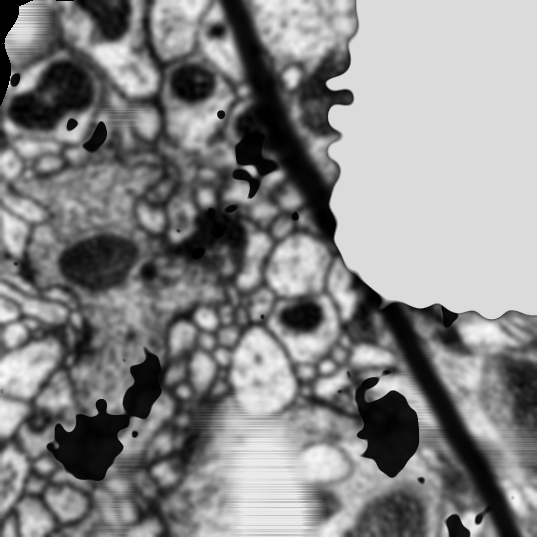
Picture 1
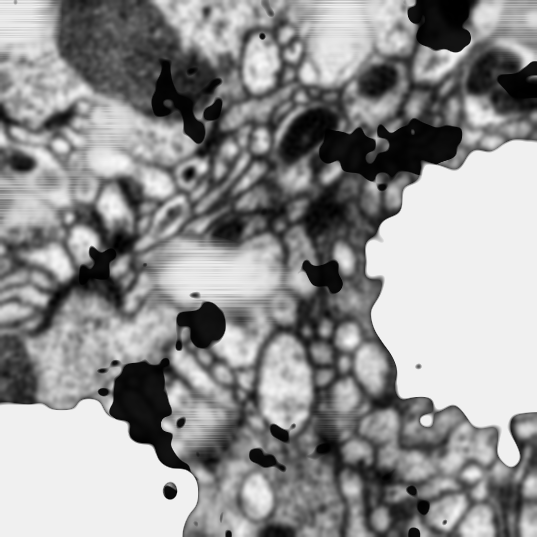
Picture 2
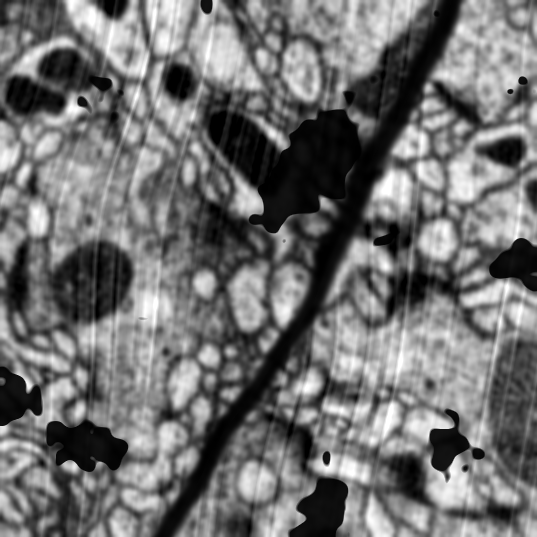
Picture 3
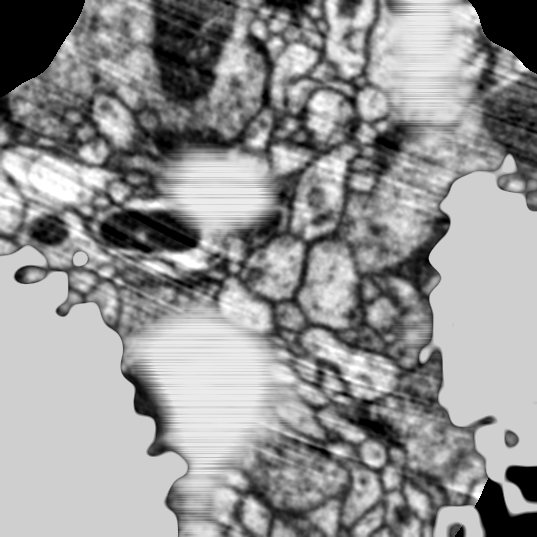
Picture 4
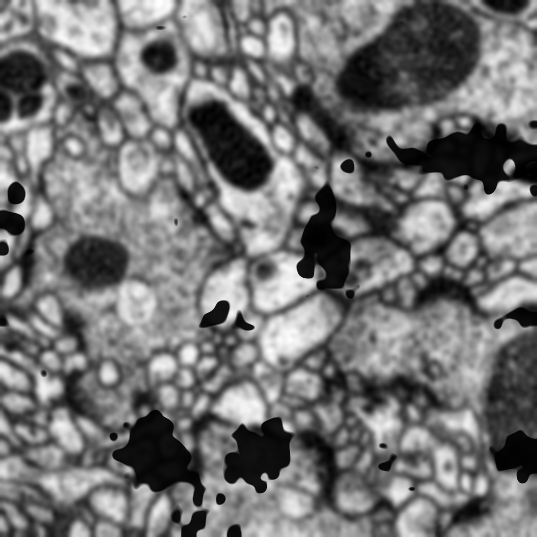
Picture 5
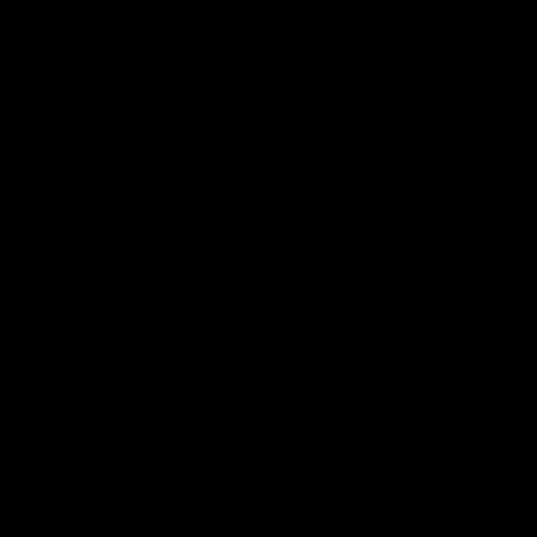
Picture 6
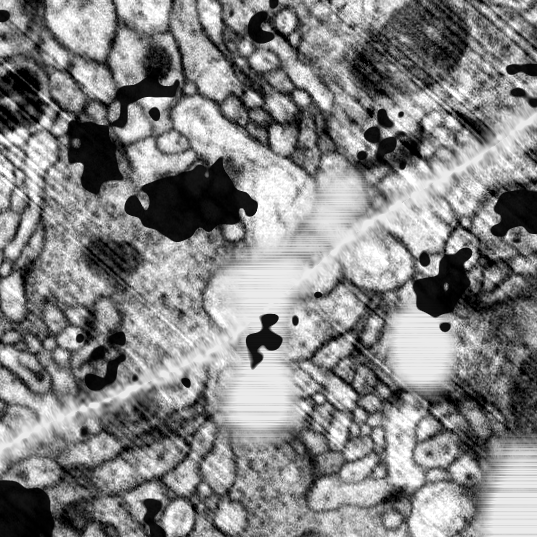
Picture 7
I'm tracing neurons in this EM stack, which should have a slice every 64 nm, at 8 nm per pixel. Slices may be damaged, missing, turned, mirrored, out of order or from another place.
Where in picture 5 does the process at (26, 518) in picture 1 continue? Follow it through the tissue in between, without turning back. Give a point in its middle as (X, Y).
(79, 536)

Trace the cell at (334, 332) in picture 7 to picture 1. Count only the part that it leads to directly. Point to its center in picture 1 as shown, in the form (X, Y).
(307, 328)

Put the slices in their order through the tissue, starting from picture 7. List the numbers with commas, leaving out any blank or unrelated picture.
7, 5, 4, 3, 2, 1

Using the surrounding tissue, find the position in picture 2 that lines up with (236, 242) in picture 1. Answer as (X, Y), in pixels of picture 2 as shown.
(322, 227)

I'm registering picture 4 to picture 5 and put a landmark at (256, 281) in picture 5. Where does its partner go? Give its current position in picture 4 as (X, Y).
(259, 282)

